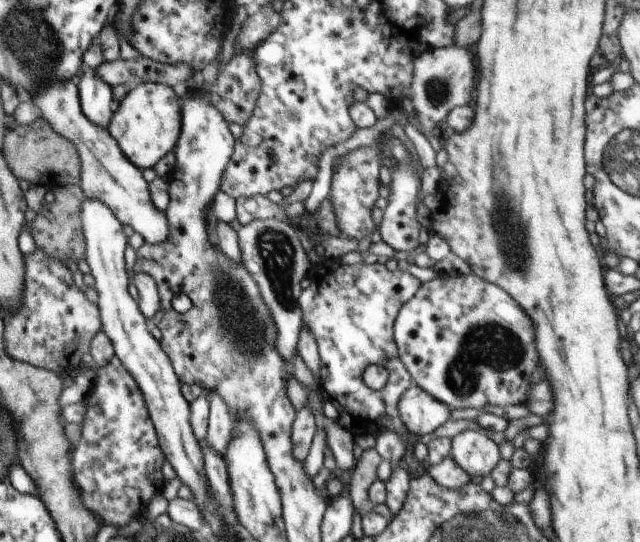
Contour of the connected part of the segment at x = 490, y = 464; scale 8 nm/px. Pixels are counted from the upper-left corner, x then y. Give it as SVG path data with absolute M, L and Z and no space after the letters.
M464 430L451 440L450 458L468 474L489 476L498 466L501 454L499 445L478 430Z

